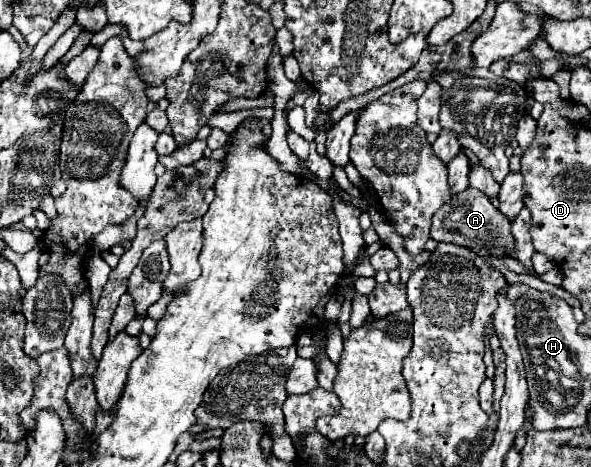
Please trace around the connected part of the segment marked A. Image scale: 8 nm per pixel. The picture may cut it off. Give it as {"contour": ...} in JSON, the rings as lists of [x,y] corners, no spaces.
{"contour":[[[466,188],[462,194],[446,202],[432,218],[432,238],[436,242],[456,242],[468,248],[488,248],[506,250],[508,256],[514,254],[514,234],[510,230],[510,220],[492,206],[492,202],[480,190]]]}

